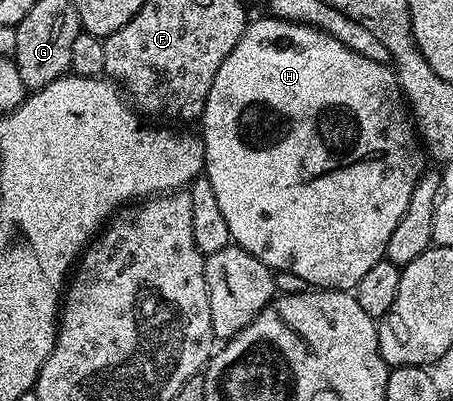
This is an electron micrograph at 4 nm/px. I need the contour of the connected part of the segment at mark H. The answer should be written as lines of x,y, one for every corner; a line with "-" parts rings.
273,16
265,17
255,22
253,19
247,25
236,48
232,48
224,64
220,64
216,80
212,80
212,88
200,119
200,137
206,153
204,176
212,184
212,192
216,192
216,200
220,203
220,212
224,212
224,221
228,223
233,245
244,248
244,252
256,256
256,260
273,271
296,272
296,276
306,281
307,287
350,292
360,276
372,268
372,264
385,259
388,236
396,232
396,224
400,224
400,216
404,216
408,200
412,200
412,188
416,188
422,179
424,150
412,125
402,90
398,87
397,73
389,65
365,59
340,40
314,26

